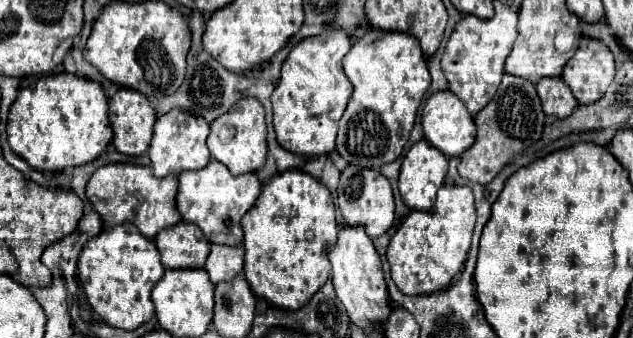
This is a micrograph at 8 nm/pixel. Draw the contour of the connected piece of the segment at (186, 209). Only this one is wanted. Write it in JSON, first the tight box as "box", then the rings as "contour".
{"box":[176,160,262,244],"contour":[[[218,160],[208,162],[200,170],[184,170],[178,174],[180,186],[176,194],[176,206],[184,220],[200,226],[204,236],[214,244],[242,244],[242,228],[240,220],[250,210],[252,202],[260,194],[262,182],[256,178],[254,172],[244,176],[232,176],[230,170],[220,164]]]}

